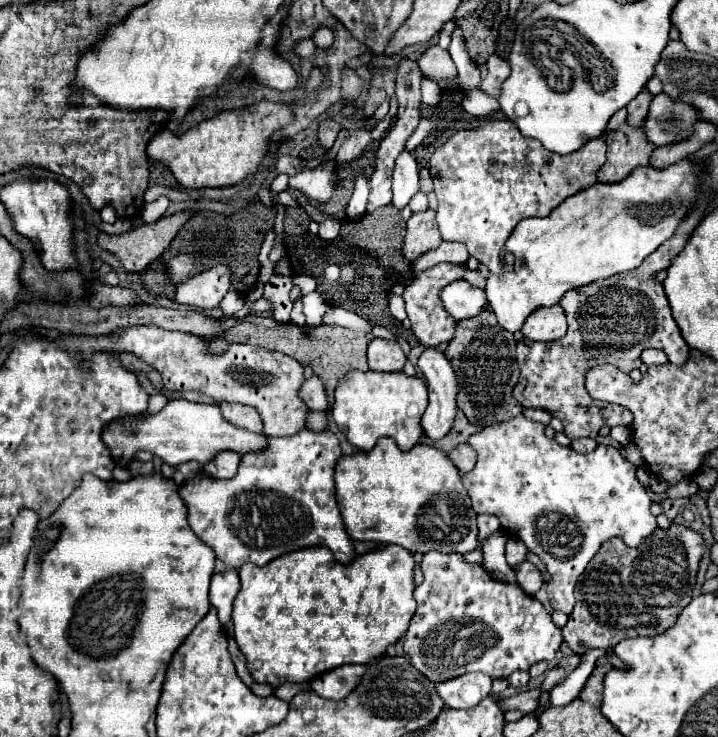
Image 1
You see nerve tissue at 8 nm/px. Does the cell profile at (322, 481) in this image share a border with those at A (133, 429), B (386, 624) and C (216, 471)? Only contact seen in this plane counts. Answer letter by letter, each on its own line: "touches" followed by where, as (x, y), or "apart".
A: touches (257, 450)
B: touches (298, 549)
C: touches (224, 479)

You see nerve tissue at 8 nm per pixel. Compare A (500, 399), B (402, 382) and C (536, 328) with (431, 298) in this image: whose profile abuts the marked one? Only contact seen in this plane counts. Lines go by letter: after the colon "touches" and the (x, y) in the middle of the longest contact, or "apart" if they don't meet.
A: touches (453, 332)
B: apart
C: apart

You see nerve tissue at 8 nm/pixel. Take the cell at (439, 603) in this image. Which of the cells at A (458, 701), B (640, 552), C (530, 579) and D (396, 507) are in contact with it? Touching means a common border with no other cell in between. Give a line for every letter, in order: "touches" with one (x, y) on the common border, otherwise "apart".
A: touches (463, 674)
B: touches (561, 635)
C: touches (524, 590)
D: touches (443, 552)

